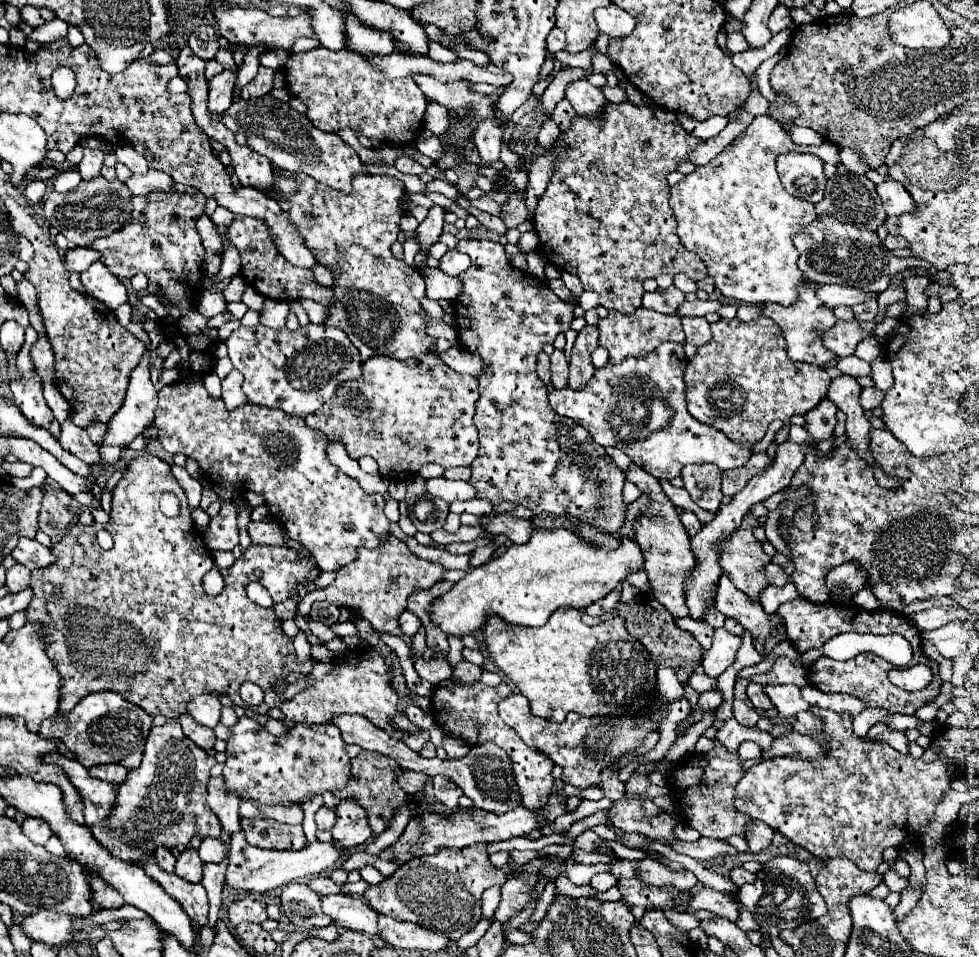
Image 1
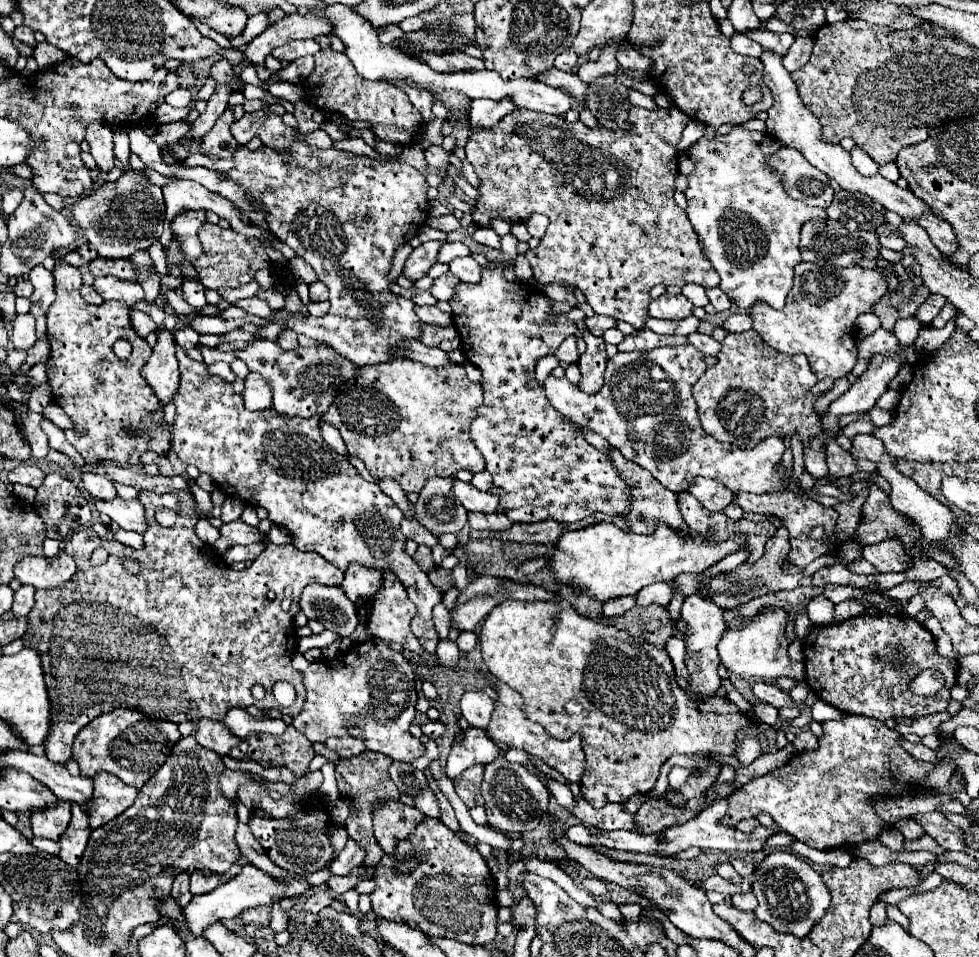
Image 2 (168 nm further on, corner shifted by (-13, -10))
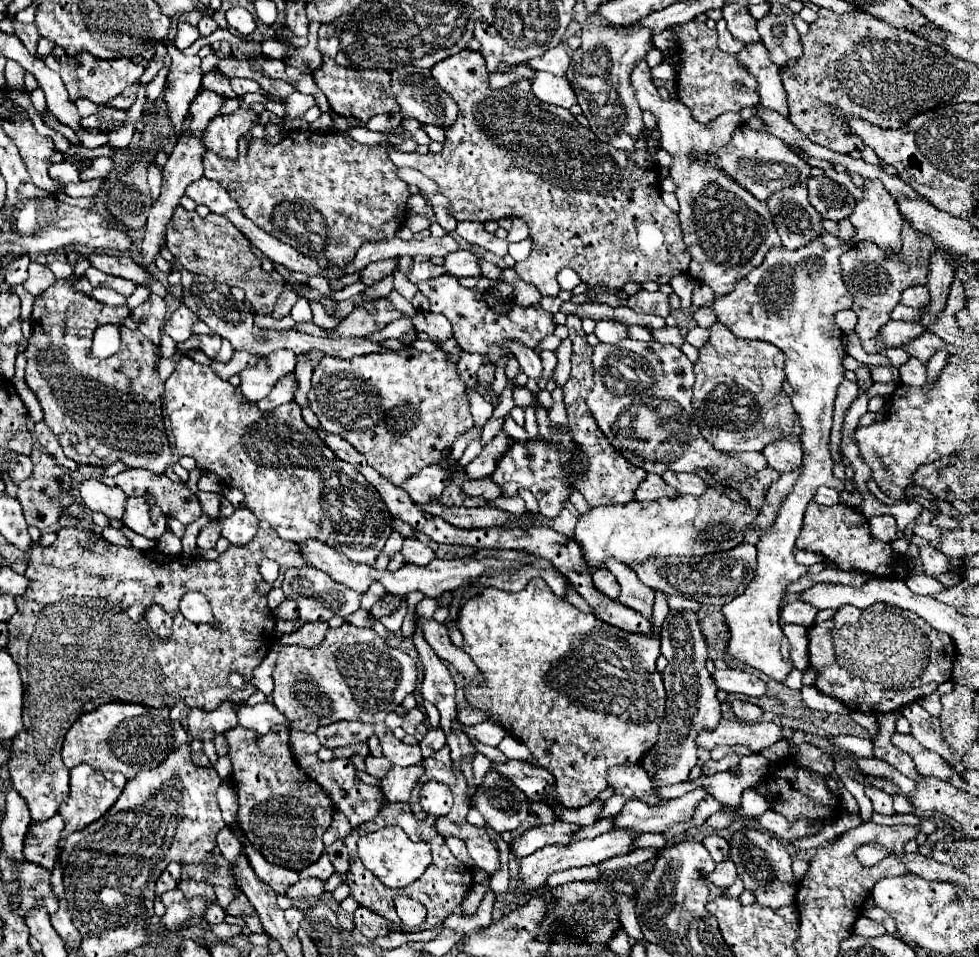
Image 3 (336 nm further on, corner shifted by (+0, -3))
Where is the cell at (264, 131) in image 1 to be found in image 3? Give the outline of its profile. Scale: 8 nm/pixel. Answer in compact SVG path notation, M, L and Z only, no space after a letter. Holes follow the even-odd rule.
M237 109L229 115L219 115L209 121L205 145L209 151L223 155L229 159L231 153L237 151L239 137L259 123L259 115L251 109Z

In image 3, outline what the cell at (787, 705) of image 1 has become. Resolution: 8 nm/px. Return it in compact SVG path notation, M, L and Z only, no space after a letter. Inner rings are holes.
M717 669L713 673L713 679L715 685L727 693L743 693L747 697L761 697L767 693L765 681L741 669L723 669L723 671Z

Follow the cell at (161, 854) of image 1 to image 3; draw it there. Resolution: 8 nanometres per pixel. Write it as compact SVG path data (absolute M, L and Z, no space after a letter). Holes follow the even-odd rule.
M163 871L163 873L161 873L161 877L157 879L157 895L163 895L165 891L175 889L175 887L177 887L177 881L171 877L171 873L169 873L169 871Z

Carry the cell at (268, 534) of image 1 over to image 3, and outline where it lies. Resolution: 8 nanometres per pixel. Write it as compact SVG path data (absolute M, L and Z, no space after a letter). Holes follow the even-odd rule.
M211 519L211 523L201 529L197 537L197 545L201 549L215 549L215 543L219 537L221 537L221 523L217 519Z

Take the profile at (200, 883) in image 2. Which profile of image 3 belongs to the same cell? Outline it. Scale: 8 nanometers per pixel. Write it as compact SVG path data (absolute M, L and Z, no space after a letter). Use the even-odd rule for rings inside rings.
M185 879L185 881L179 881L177 887L187 895L203 895L203 897L209 897L213 899L213 887L209 883L201 883L201 881L193 881L193 879Z

